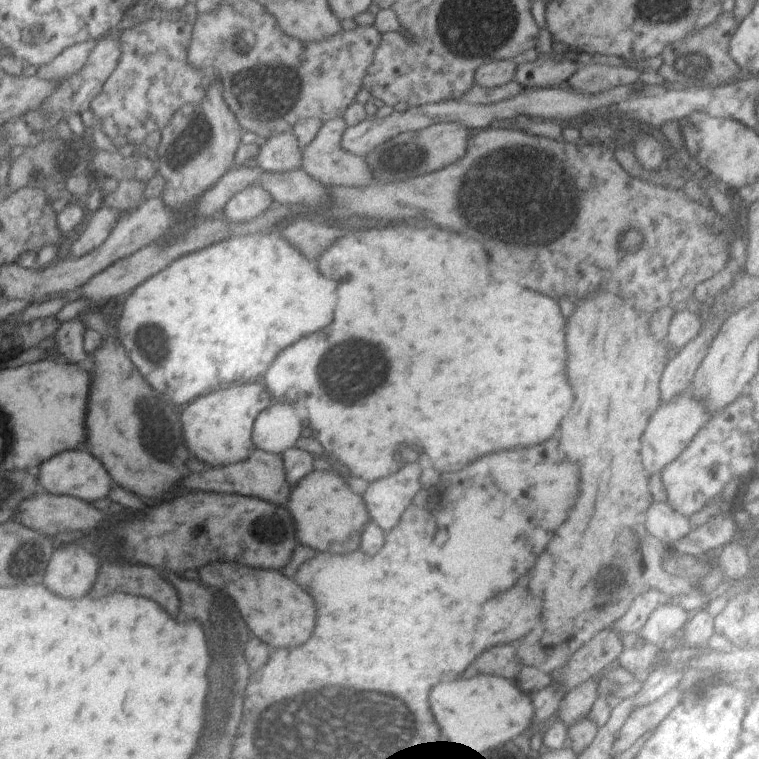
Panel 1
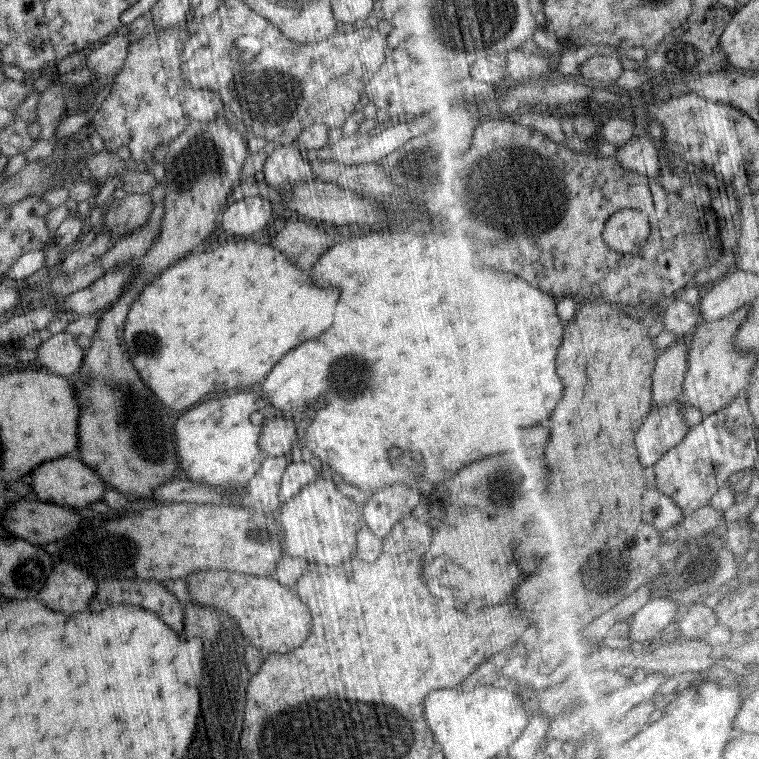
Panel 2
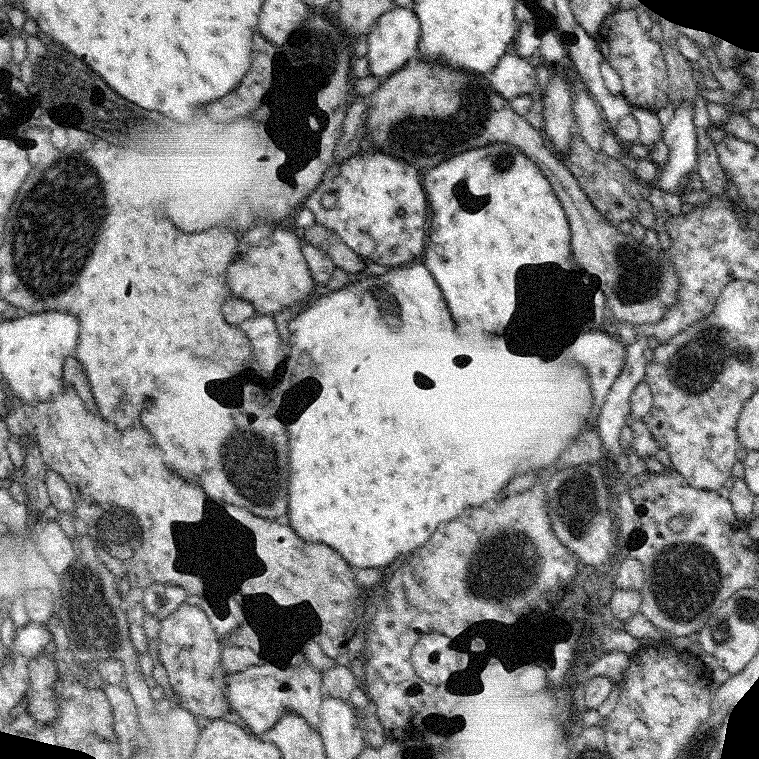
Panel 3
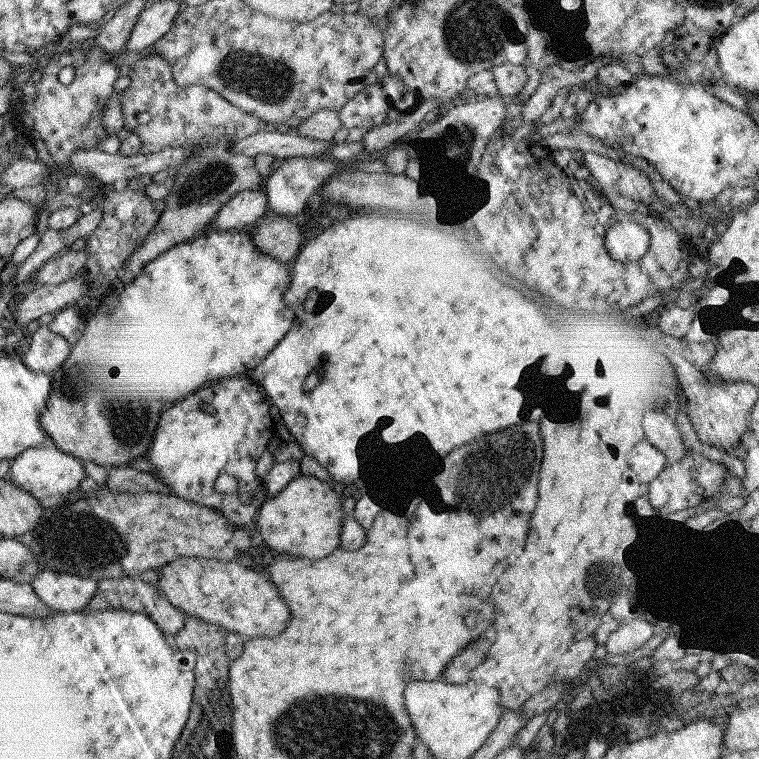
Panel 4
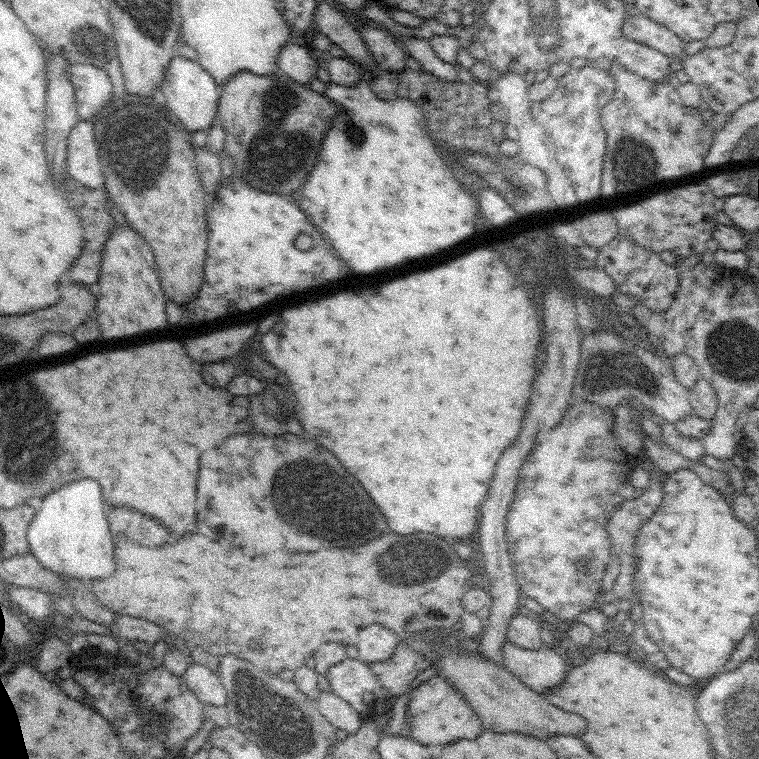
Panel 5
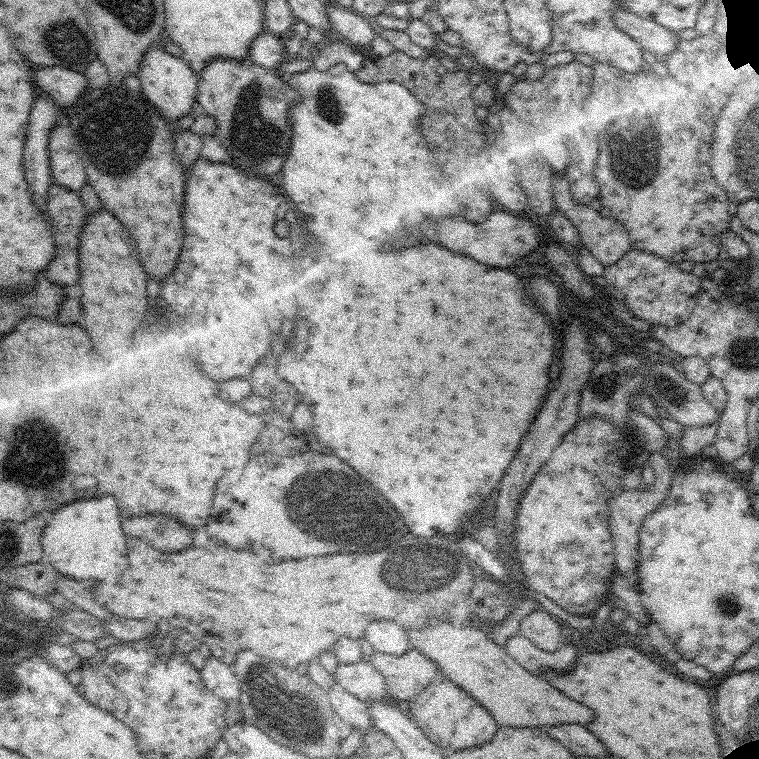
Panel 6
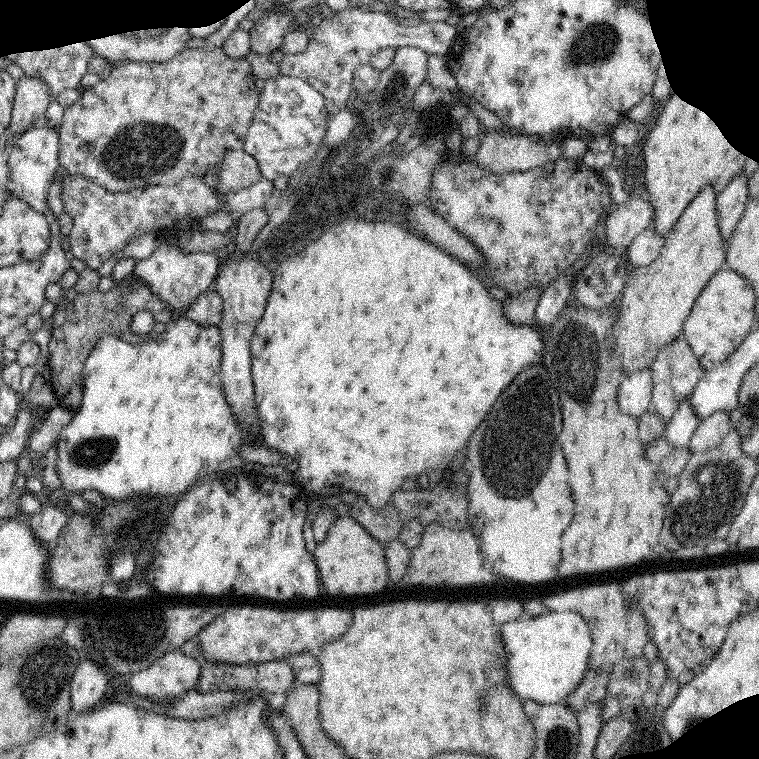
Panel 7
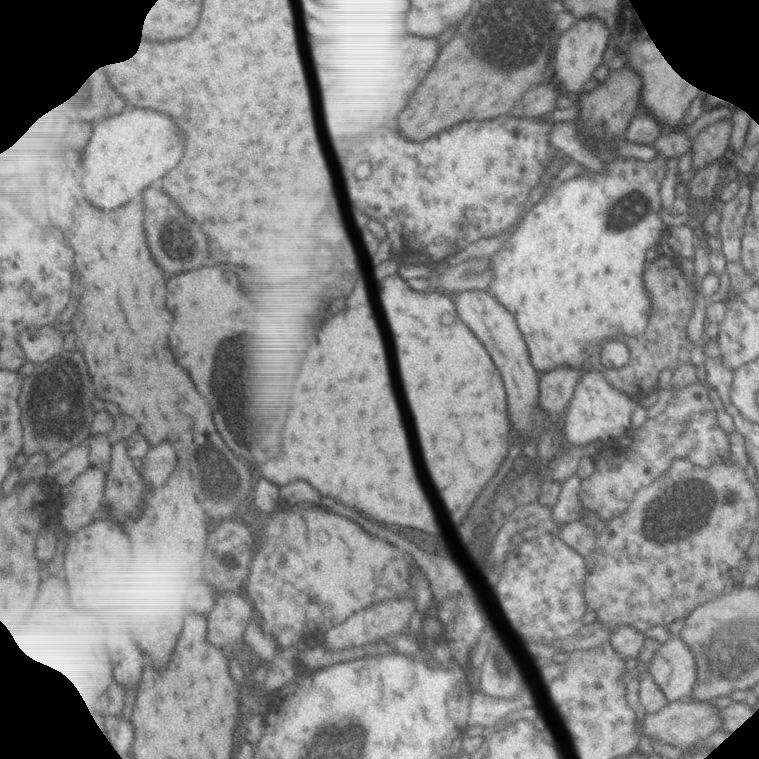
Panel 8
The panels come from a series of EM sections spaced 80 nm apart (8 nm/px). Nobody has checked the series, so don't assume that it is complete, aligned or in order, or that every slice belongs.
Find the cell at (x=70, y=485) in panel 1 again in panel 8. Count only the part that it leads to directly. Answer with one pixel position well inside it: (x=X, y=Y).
(x=578, y=54)

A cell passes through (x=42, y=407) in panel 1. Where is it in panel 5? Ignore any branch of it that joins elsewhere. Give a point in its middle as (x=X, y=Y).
(x=231, y=25)

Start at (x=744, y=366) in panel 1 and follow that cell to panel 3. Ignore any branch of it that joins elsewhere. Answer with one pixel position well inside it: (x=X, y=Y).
(x=260, y=696)

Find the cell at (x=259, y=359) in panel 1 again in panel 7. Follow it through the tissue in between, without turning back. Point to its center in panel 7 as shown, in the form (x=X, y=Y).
(x=155, y=417)

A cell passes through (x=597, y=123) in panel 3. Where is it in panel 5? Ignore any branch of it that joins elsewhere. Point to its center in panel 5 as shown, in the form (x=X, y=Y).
(x=388, y=55)

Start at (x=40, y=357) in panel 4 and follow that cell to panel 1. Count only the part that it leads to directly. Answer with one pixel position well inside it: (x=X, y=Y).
(x=69, y=343)

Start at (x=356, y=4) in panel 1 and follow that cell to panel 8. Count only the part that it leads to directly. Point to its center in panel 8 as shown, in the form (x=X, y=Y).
(x=671, y=667)

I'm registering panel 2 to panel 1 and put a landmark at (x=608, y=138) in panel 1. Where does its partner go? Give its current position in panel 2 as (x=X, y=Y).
(x=606, y=129)

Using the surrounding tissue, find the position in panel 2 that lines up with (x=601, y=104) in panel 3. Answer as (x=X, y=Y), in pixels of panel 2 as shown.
(x=51, y=263)

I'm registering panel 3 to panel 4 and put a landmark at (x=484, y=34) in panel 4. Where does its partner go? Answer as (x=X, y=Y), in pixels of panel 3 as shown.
(x=675, y=586)

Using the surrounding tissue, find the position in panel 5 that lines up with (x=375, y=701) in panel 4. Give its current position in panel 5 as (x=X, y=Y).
(x=67, y=455)

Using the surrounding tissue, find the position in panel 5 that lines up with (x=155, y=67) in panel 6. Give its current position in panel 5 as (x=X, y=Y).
(x=174, y=68)

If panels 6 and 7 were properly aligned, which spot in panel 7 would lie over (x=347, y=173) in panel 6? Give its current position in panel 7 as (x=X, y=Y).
(x=170, y=423)

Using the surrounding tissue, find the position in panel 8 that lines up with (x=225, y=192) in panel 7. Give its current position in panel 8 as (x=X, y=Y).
(x=584, y=505)

